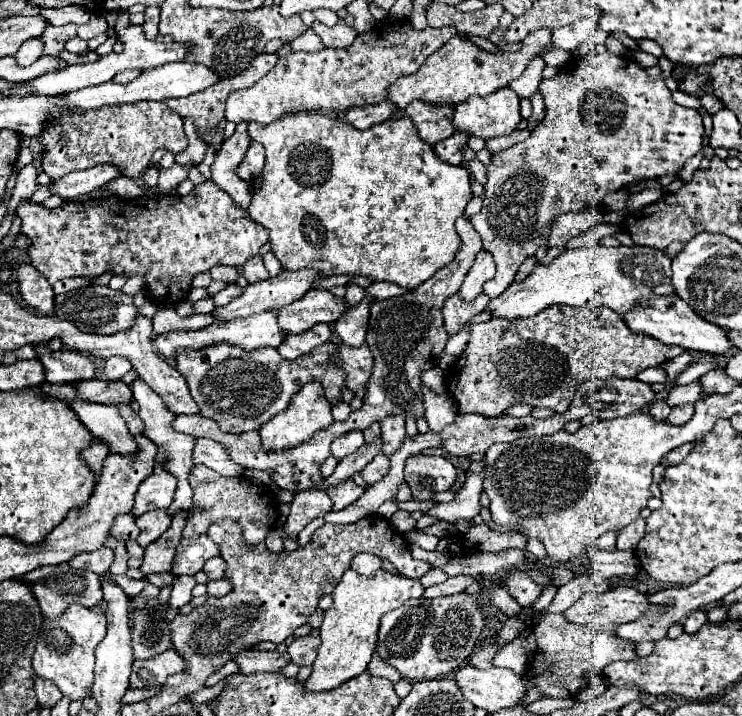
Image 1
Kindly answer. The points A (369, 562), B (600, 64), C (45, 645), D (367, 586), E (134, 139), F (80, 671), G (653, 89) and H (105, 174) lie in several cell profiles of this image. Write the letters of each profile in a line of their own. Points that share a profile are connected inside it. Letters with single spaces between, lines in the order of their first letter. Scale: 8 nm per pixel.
A
B G
C F
D
E
H

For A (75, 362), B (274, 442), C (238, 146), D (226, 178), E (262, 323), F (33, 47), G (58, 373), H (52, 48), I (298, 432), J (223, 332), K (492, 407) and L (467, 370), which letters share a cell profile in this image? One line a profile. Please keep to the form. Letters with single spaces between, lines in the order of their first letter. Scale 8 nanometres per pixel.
A G
B I
C D
E J
F
H
K L

